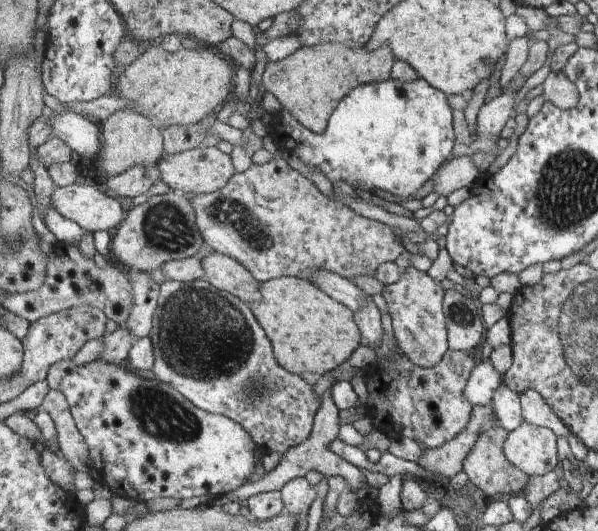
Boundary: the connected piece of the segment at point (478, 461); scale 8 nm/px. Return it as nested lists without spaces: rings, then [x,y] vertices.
[[[500,426],[493,427],[490,430],[482,432],[479,441],[467,456],[464,471],[470,477],[471,483],[481,488],[486,494],[492,495],[513,495],[518,493],[521,495],[525,491],[530,482],[530,475],[519,469],[506,456],[506,441],[510,437],[508,429]]]

